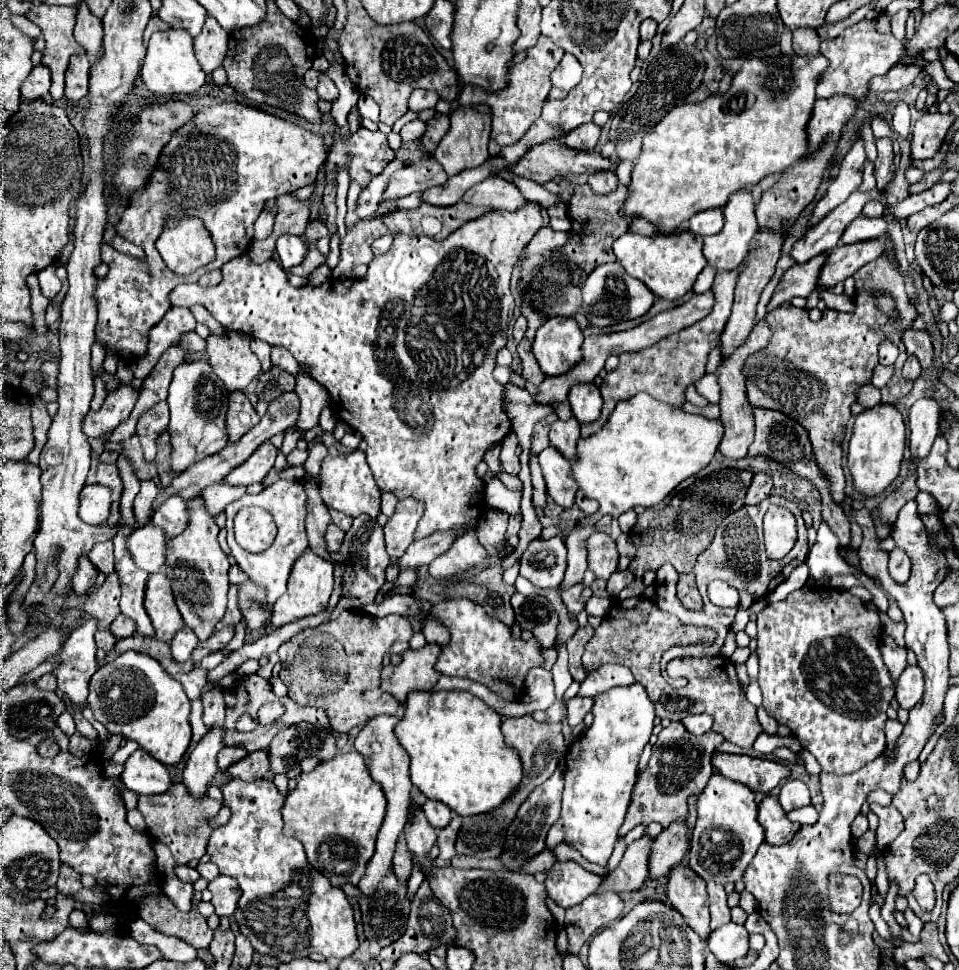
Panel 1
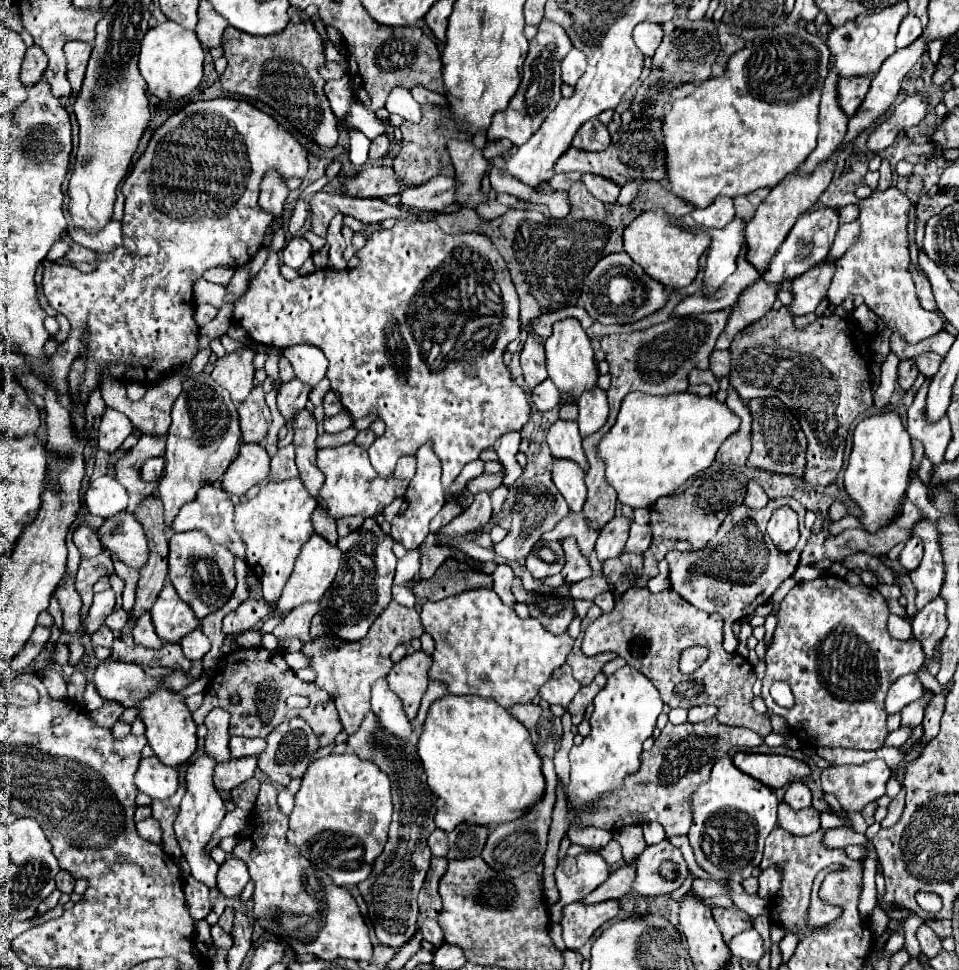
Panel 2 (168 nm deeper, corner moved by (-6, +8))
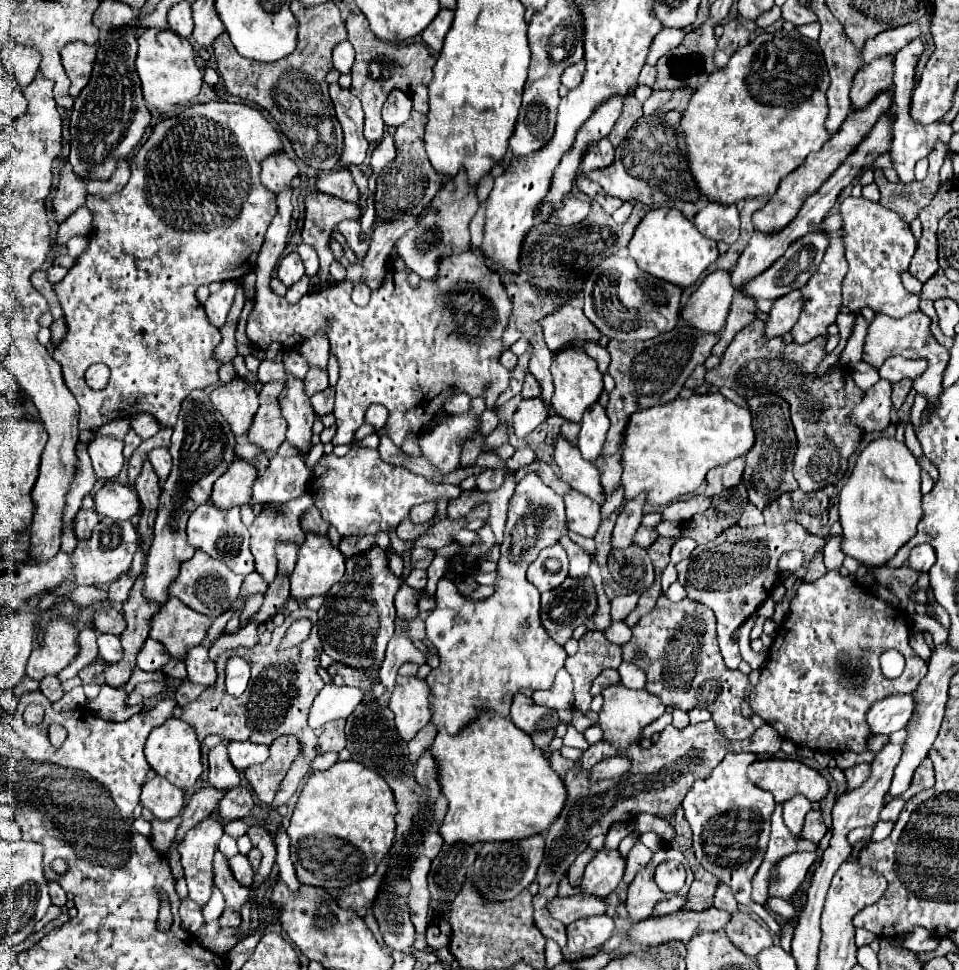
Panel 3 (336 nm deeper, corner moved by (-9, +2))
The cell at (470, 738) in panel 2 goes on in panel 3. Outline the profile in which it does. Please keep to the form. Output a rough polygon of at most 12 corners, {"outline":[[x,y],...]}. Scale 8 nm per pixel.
{"outline":[[486,712],[432,754],[448,844],[546,832],[564,782]]}

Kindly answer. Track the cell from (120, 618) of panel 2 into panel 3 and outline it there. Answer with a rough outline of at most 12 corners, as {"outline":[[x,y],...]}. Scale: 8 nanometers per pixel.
{"outline":[[116,608],[96,610],[94,626],[102,634],[120,636],[126,628]]}

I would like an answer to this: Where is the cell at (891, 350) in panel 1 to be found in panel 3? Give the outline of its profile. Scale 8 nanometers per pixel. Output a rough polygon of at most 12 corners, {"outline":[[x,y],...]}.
{"outline":[[880,380],[854,406],[864,430],[884,430],[892,412],[892,382]]}

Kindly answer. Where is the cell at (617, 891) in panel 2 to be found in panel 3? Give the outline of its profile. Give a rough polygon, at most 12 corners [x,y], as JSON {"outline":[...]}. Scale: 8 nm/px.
{"outline":[[578,892],[556,896],[548,908],[556,920],[604,914],[606,898]]}

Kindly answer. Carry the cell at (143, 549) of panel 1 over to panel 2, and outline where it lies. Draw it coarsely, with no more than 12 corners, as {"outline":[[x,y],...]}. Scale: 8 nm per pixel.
{"outline":[[131,512],[105,518],[101,546],[125,566],[147,560],[147,536]]}

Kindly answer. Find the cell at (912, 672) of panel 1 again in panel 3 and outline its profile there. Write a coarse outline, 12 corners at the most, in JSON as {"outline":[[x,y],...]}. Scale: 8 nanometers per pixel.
{"outline":[[912,694],[876,702],[866,718],[872,734],[904,728],[914,712]]}

